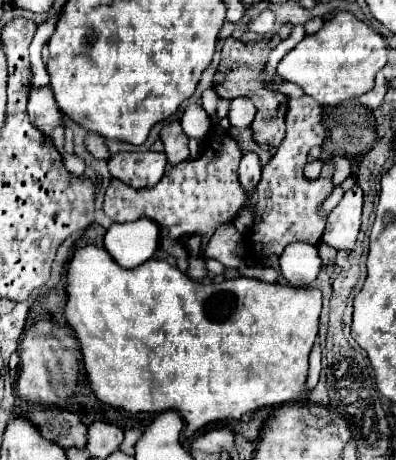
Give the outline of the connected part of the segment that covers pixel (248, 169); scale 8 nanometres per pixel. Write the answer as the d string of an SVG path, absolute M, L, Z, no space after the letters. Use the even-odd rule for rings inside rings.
M245 153L239 165L239 183L247 189L247 193L255 191L255 185L261 179L261 163L255 153Z

